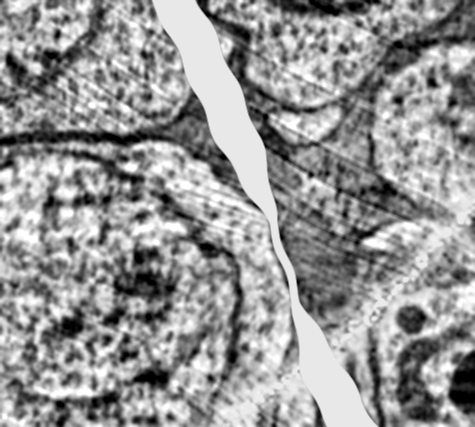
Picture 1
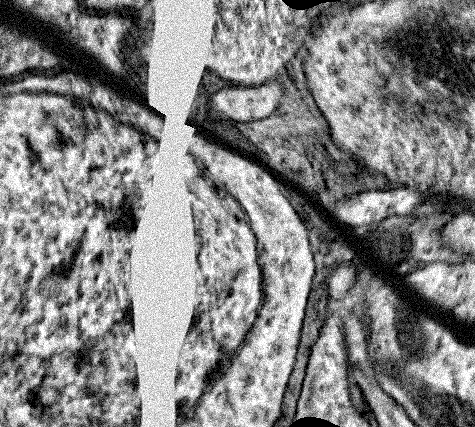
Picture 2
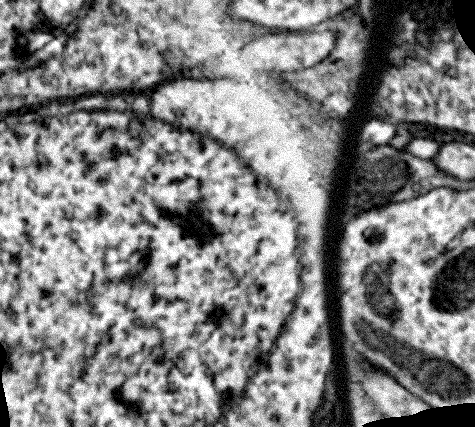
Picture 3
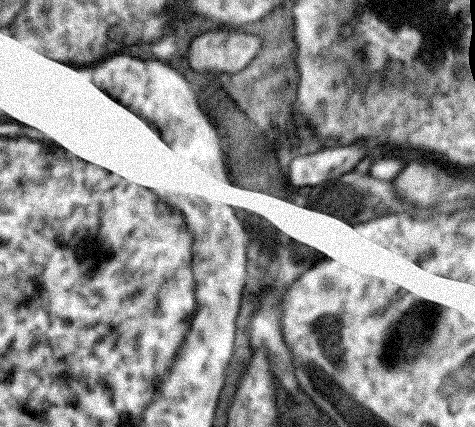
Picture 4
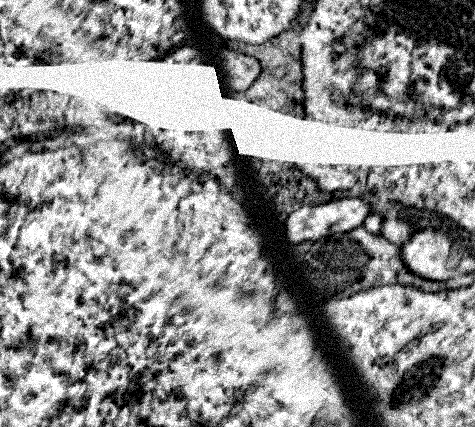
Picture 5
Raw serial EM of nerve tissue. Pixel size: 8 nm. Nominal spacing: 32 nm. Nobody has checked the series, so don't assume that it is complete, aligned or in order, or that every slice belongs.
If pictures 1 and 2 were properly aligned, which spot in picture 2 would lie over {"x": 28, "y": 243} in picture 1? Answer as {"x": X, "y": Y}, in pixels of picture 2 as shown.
{"x": 23, "y": 188}

